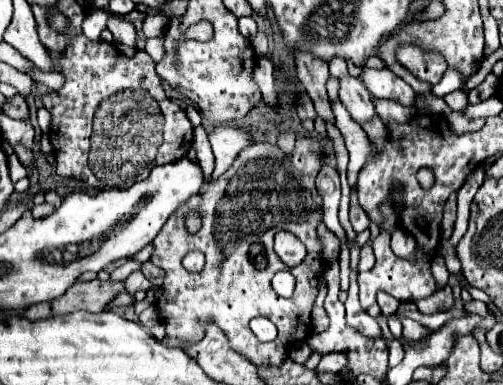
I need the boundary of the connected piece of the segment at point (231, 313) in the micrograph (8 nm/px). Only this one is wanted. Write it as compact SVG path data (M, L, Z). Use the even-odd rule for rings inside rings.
M296 134L296 148L292 150L292 154L280 152L278 146L252 144L238 154L236 162L217 180L212 180L211 176L204 177L199 194L180 206L164 224L162 232L158 232L158 236L152 240L154 252L150 262L164 268L166 272L162 296L156 300L160 322L164 322L166 326L166 336L162 344L170 348L184 348L186 344L202 340L206 324L214 322L226 332L230 346L246 356L252 364L278 366L282 364L282 360L288 358L292 344L304 342L312 334L310 312L318 296L318 288L312 288L310 282L322 276L326 270L322 244L316 234L318 224L322 224L322 198L318 196L314 186L316 174L322 166L322 142L312 136ZM266 158L286 162L266 162ZM242 184L246 184L246 188L242 188ZM193 209L202 212L202 228L198 234L189 233L184 224L186 215ZM280 230L292 232L306 246L306 258L300 266L294 266L290 270L296 278L292 298L280 298L270 286L272 276L278 270L286 270L286 264L276 256L272 248L274 234ZM254 242L264 246L264 270L256 270L256 266L246 256L248 246ZM192 248L204 252L206 256L206 266L198 274L186 272L182 266L182 256ZM254 316L266 316L276 324L278 338L274 342L258 342L248 326Z

